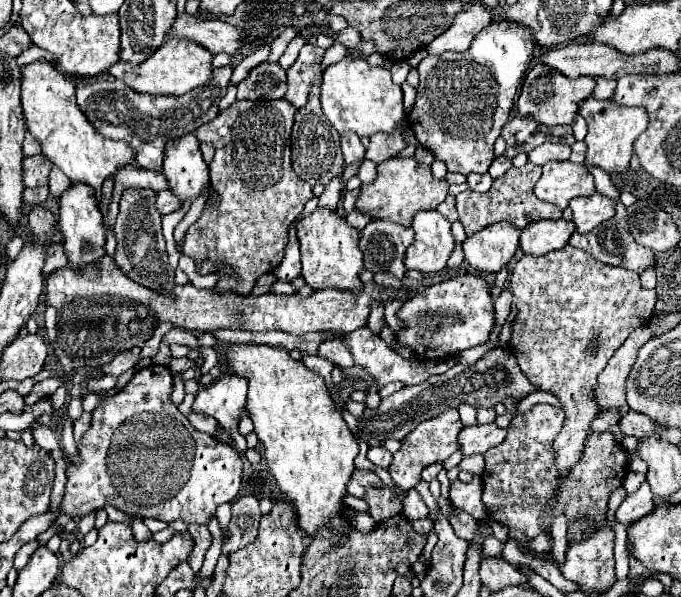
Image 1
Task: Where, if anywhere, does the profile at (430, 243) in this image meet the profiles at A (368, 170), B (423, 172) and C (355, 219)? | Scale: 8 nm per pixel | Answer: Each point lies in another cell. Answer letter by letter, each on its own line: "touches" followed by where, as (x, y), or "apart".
A: apart
B: touches (420, 211)
C: apart

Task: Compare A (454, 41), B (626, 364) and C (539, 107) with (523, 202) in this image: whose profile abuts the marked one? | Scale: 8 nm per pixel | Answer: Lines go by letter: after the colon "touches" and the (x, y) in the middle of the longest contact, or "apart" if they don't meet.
A: apart
B: apart
C: apart

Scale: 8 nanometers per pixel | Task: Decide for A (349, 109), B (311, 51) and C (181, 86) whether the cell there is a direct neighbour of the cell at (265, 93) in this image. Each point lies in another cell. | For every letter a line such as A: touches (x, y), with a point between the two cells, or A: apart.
A: apart
B: touches (286, 84)
C: apart

